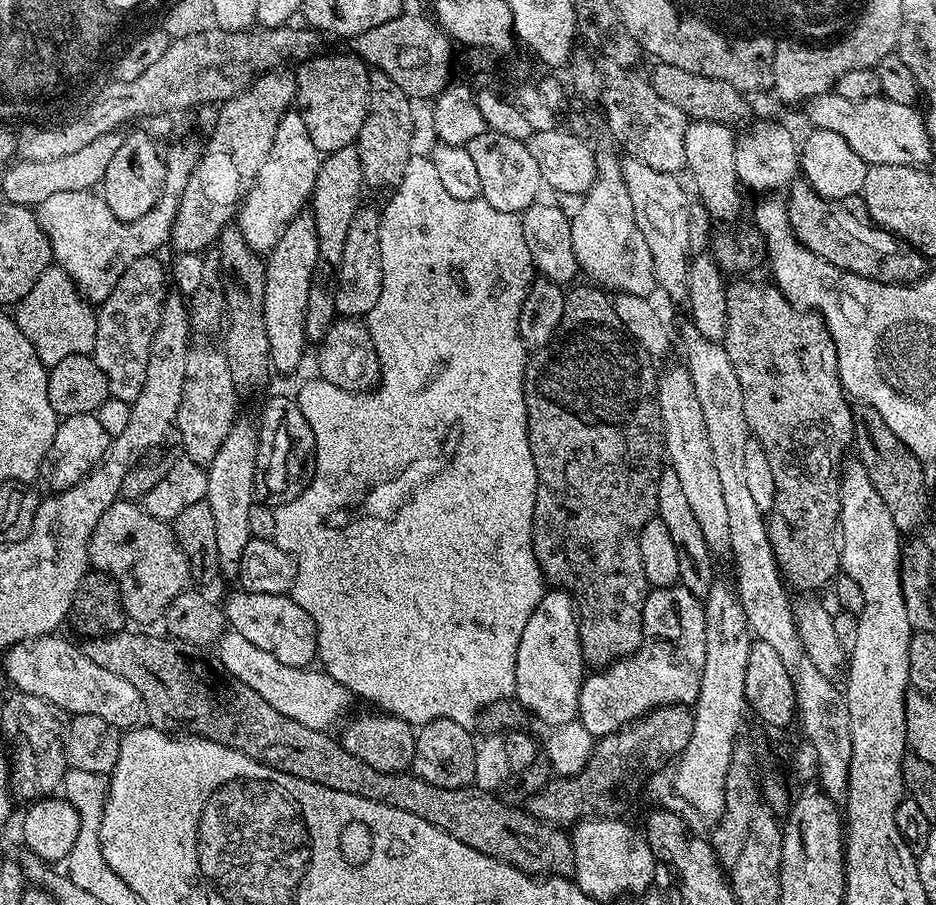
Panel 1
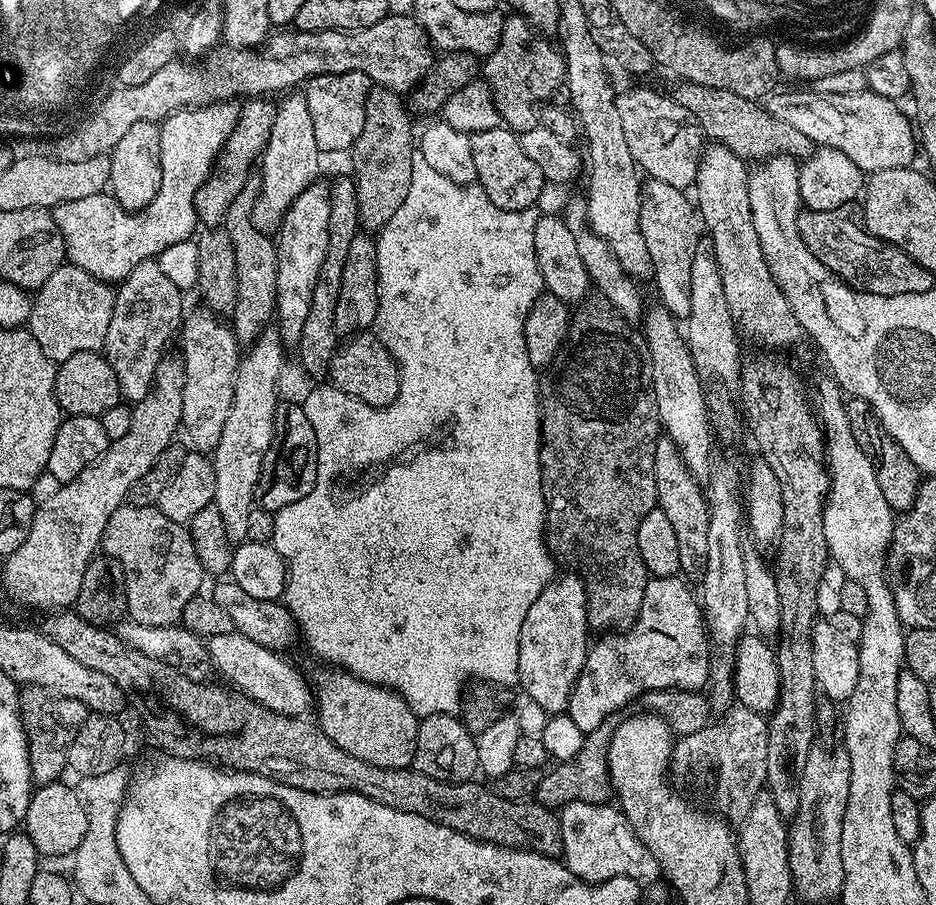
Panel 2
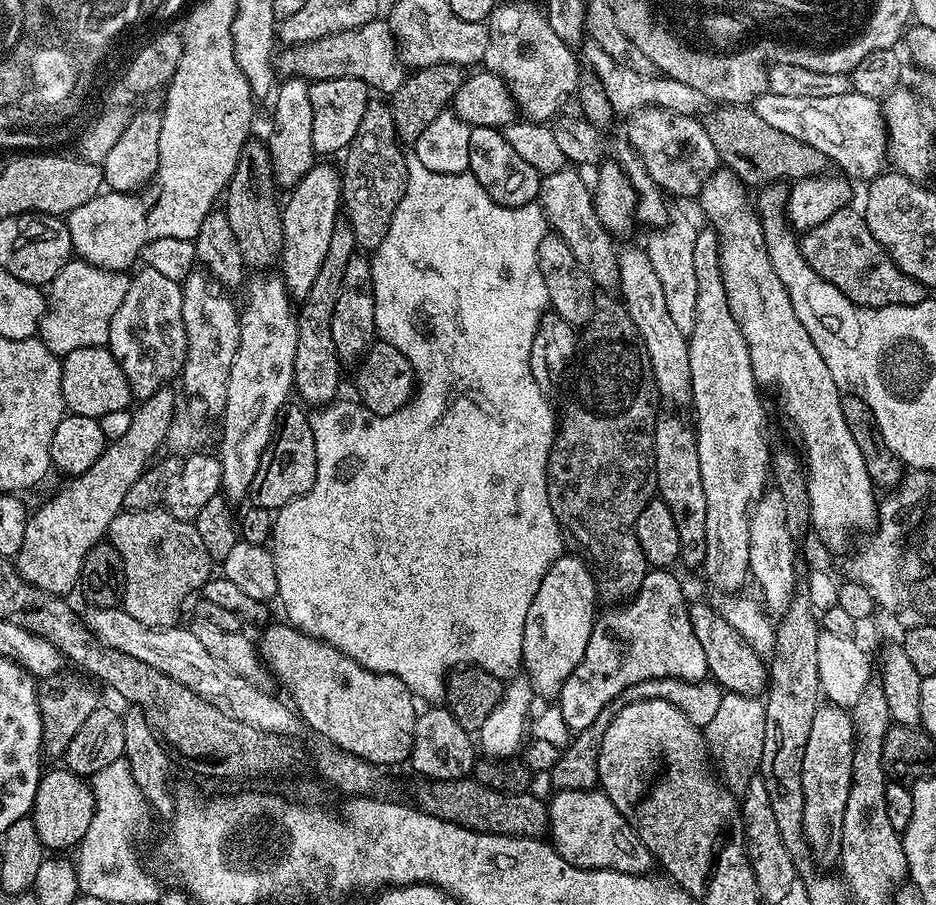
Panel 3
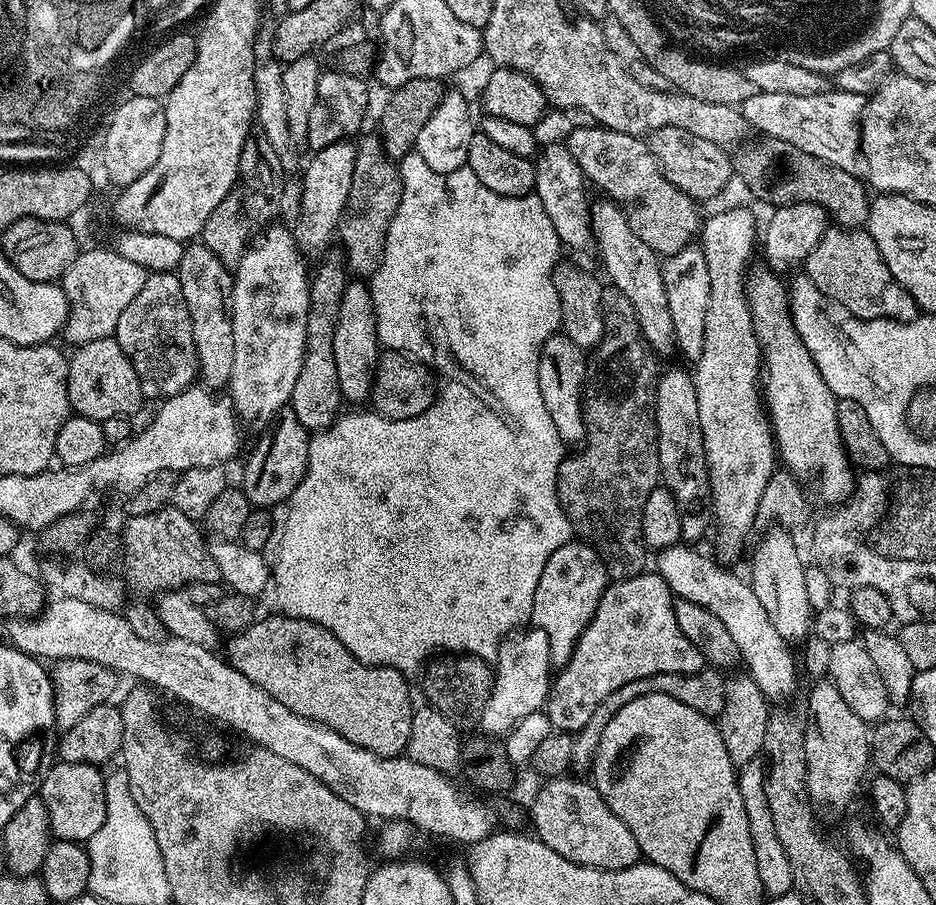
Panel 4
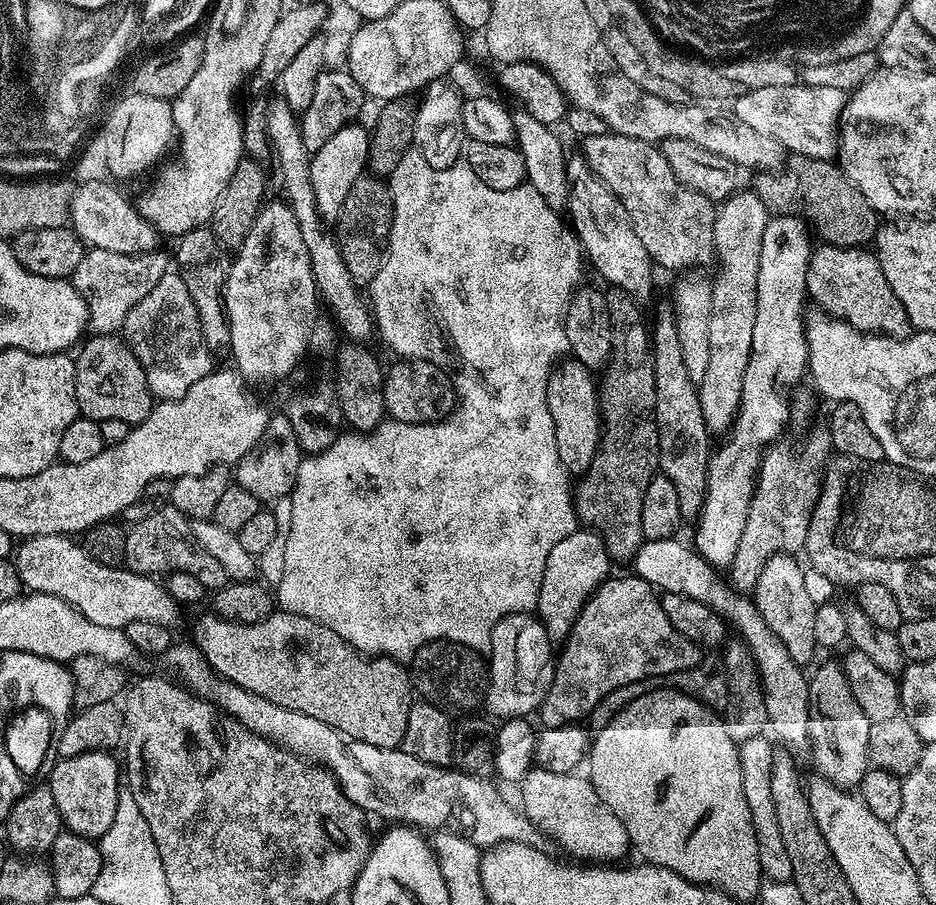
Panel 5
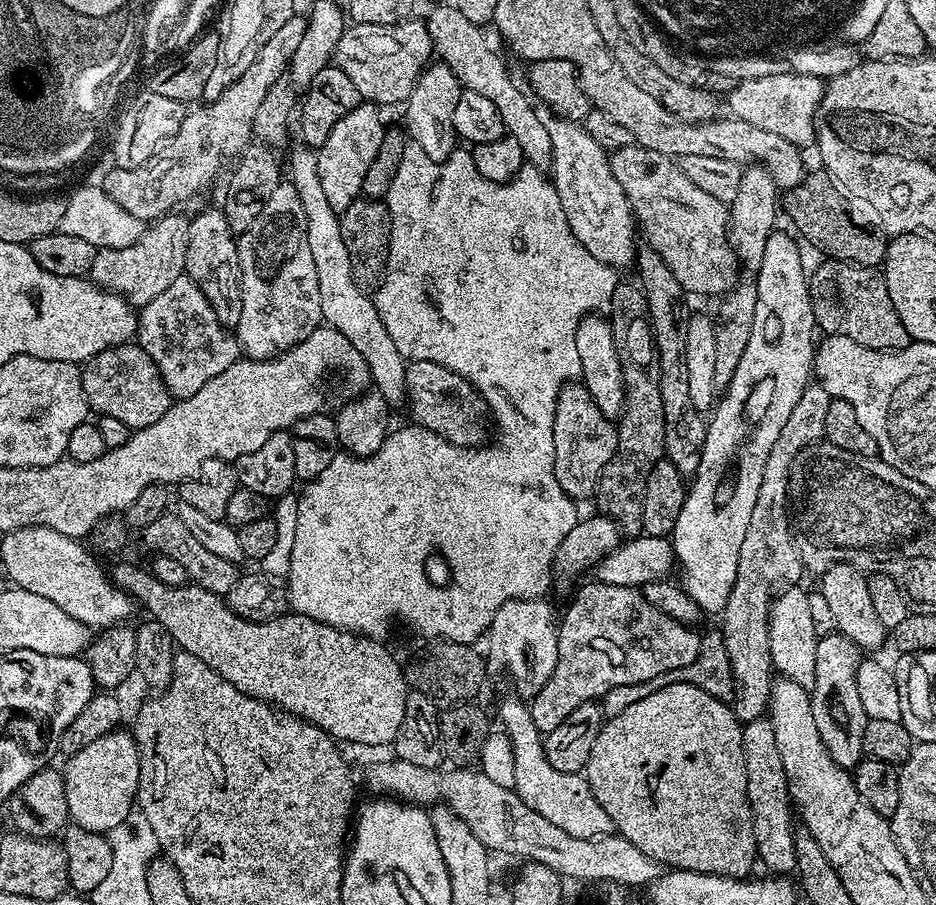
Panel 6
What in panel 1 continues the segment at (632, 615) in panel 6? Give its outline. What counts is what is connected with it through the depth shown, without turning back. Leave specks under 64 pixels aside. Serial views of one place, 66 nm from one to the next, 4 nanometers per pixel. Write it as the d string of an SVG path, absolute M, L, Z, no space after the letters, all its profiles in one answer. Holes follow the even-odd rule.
M652 588L642 610L644 637L640 649L631 656L585 675L578 698L578 719L593 738L611 736L627 726L668 704L695 705L702 686L702 670L706 666L706 618L701 597L681 588Z

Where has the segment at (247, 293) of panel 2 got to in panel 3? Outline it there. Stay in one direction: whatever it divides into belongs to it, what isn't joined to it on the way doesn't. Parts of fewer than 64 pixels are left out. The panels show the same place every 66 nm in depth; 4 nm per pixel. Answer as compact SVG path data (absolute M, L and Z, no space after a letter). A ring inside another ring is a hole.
M250 138L245 142L242 154L238 154L238 166L234 166L234 174L226 189L226 211L234 230L234 238L238 238L238 246L242 249L245 265L252 270L268 270L279 261L284 245L280 221L282 200L276 197L278 185L270 150L263 139L256 139Z

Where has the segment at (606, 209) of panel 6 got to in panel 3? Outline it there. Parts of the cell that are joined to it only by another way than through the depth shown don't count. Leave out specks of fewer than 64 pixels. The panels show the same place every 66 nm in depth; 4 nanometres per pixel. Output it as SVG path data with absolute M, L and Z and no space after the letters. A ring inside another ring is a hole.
M621 247L617 260L620 275L618 292L634 326L638 326L638 334L642 334L642 342L646 346L646 354L650 358L650 366L656 379L657 393L663 399L665 396L676 404L687 405L692 399L689 337L678 330L678 326L672 321L658 273L654 271L654 266L650 266L647 251L643 247Z

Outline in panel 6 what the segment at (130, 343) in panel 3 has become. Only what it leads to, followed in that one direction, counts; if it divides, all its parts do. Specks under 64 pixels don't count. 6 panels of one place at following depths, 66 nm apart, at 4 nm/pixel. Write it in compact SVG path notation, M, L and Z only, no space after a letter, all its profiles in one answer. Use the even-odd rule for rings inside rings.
M182 275L174 278L158 298L150 298L139 309L135 339L150 354L154 366L158 366L168 393L176 400L185 400L241 359L240 342L229 329L224 329L224 324L206 294L198 290L190 277Z

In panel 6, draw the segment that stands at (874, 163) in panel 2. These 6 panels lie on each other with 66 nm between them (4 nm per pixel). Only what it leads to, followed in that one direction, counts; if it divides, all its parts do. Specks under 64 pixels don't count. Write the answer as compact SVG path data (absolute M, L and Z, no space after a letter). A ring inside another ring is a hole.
M784 70L780 74L771 74L766 78L752 78L739 81L736 88L728 96L728 104L732 107L731 115L742 122L750 122L750 126L758 126L758 130L770 130L770 134L779 134L786 142L794 142L797 146L811 145L816 139L816 111L824 97L825 81L808 74L798 74Z

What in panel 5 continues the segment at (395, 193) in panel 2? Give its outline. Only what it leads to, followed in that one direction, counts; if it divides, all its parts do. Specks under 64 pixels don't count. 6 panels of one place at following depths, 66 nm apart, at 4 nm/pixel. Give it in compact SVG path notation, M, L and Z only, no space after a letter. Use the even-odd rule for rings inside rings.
M360 176L358 182L350 186L350 194L346 194L346 202L340 211L340 219L334 224L334 235L336 243L340 246L342 262L346 262L346 270L350 270L350 278L358 286L372 284L378 270L384 265L391 225L391 187L379 176Z

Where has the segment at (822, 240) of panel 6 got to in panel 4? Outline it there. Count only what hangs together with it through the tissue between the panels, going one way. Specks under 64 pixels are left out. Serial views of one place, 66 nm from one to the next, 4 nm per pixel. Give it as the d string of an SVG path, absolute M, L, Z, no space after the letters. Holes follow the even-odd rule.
M756 138L753 144L739 148L735 149L737 152L732 156L732 167L738 180L741 180L758 199L765 200L766 203L772 204L771 206L796 204L799 200L808 200L811 204L822 205L839 227L858 228L867 225L870 196L864 193L865 185L863 183L860 185L853 173L842 170L822 158L814 158L814 154L806 154L806 150L798 150L798 146L790 146L790 142L781 140Z

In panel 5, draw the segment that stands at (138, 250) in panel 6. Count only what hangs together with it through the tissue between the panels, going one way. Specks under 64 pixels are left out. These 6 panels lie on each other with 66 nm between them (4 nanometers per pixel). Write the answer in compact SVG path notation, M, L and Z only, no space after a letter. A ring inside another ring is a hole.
M88 248L85 251L82 262L78 262L78 270L74 270L71 282L82 294L82 298L88 307L88 323L91 331L96 334L116 334L124 327L126 314L158 282L170 271L170 256L157 250L155 252L139 252L137 256L127 256L126 254L114 254L114 250L98 250Z

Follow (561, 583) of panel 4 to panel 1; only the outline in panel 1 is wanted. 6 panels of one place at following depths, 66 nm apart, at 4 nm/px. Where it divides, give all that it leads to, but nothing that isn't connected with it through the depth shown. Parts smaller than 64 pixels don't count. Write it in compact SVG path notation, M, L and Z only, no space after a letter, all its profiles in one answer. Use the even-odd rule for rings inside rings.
M559 590L545 591L538 606L534 606L518 642L515 699L519 700L525 713L532 715L533 712L547 726L568 724L577 719L578 698L585 675L586 665L572 598Z

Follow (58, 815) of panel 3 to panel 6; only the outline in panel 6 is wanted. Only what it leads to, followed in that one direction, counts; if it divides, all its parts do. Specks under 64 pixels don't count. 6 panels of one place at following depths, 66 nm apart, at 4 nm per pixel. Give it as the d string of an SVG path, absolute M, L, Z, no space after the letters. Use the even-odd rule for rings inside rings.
M117 730L90 742L63 765L68 819L86 830L108 834L126 820L136 804L140 751L131 731Z

